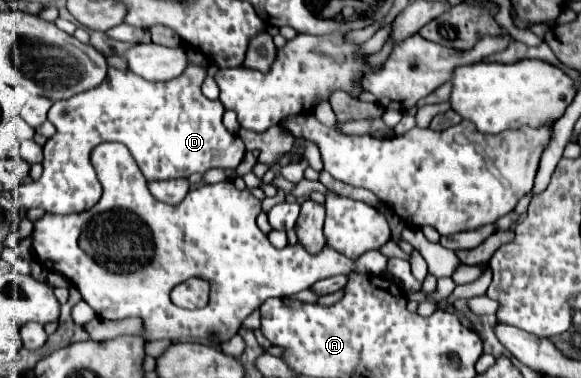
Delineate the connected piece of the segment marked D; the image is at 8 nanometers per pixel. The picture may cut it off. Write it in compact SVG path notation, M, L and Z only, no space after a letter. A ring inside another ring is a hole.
M190 64L184 74L168 82L148 82L136 76L132 70L108 68L108 78L102 86L96 86L84 94L76 94L68 100L54 102L48 120L56 126L56 134L44 144L44 174L40 180L30 184L20 184L18 196L24 208L44 208L52 214L72 214L90 210L102 195L102 187L96 172L90 164L90 152L102 142L122 142L134 156L142 174L148 182L188 178L194 172L206 172L210 168L236 168L244 158L244 142L230 134L222 124L224 106L220 102L208 100L200 86L206 78L204 64Z

